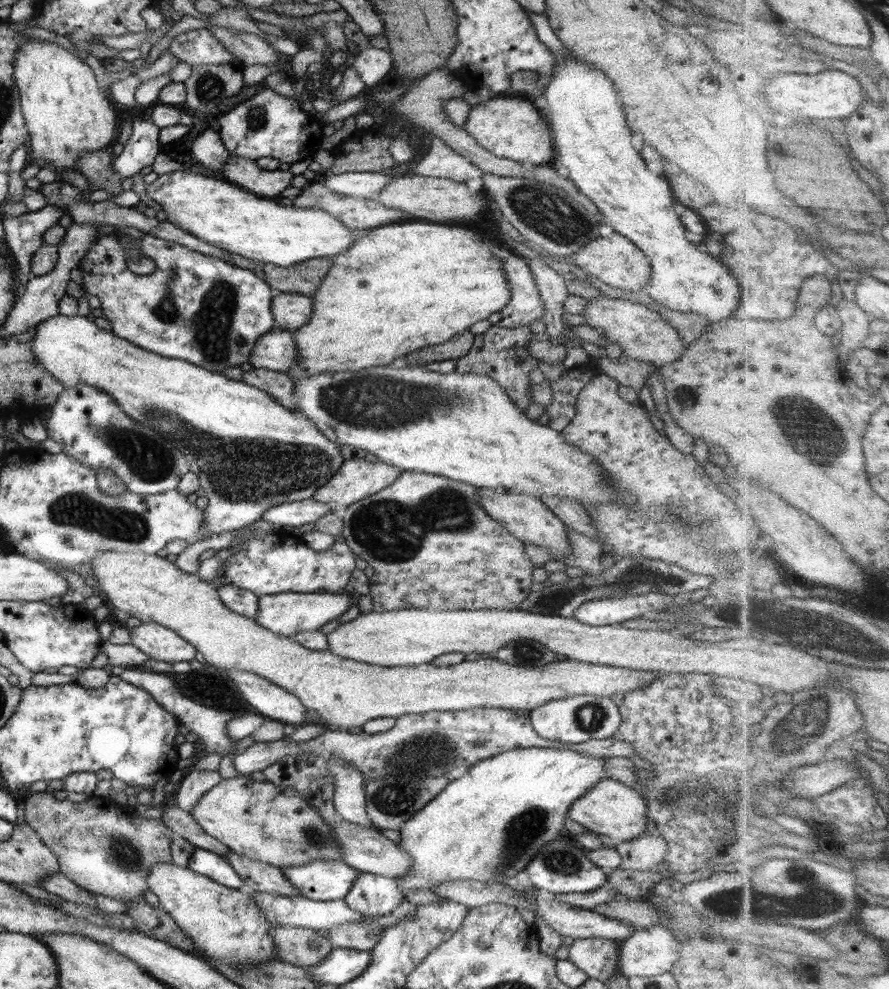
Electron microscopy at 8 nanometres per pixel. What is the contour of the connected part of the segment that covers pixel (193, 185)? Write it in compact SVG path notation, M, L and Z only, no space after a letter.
M175 170L158 175L154 182L146 185L146 192L147 196L160 204L161 209L167 214L167 221L174 223L174 226L228 253L238 254L265 264L285 267L308 259L338 256L346 252L356 240L350 228L338 222L338 219L324 210L283 205L278 199L258 196L225 179L219 180L190 170Z

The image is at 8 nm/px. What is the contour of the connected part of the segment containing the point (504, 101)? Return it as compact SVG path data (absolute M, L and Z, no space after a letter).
M499 95L470 108L463 126L488 152L500 158L530 166L552 163L555 148L549 124L533 102L509 95Z

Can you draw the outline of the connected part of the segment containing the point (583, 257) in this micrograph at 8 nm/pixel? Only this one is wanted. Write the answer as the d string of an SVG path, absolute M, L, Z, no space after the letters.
M614 233L611 239L598 236L591 240L584 248L569 256L573 264L582 268L584 272L596 276L614 288L628 292L642 292L651 279L651 267L648 258L633 242L625 236Z

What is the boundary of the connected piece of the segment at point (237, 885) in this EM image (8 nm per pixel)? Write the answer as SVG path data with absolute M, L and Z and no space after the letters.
M197 848L190 857L187 866L190 870L203 874L221 884L232 889L246 889L246 884L238 876L238 873L226 862L224 856Z

